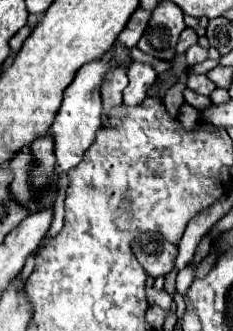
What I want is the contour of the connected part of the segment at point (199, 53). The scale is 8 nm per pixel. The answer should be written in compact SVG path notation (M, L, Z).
M193 45L193 47L187 49L185 57L187 57L187 63L189 63L189 65L201 63L201 61L207 59L207 49L203 49L203 47L199 47L199 45Z

